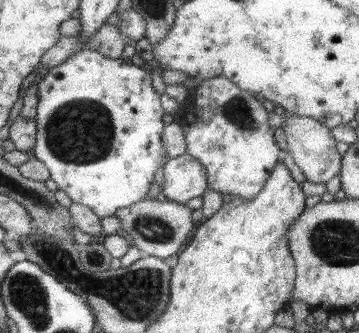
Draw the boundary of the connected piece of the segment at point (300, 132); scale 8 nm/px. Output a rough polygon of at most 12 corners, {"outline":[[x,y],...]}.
{"outline":[[285,112],[290,153],[306,180],[326,184],[343,156],[331,128]]}

